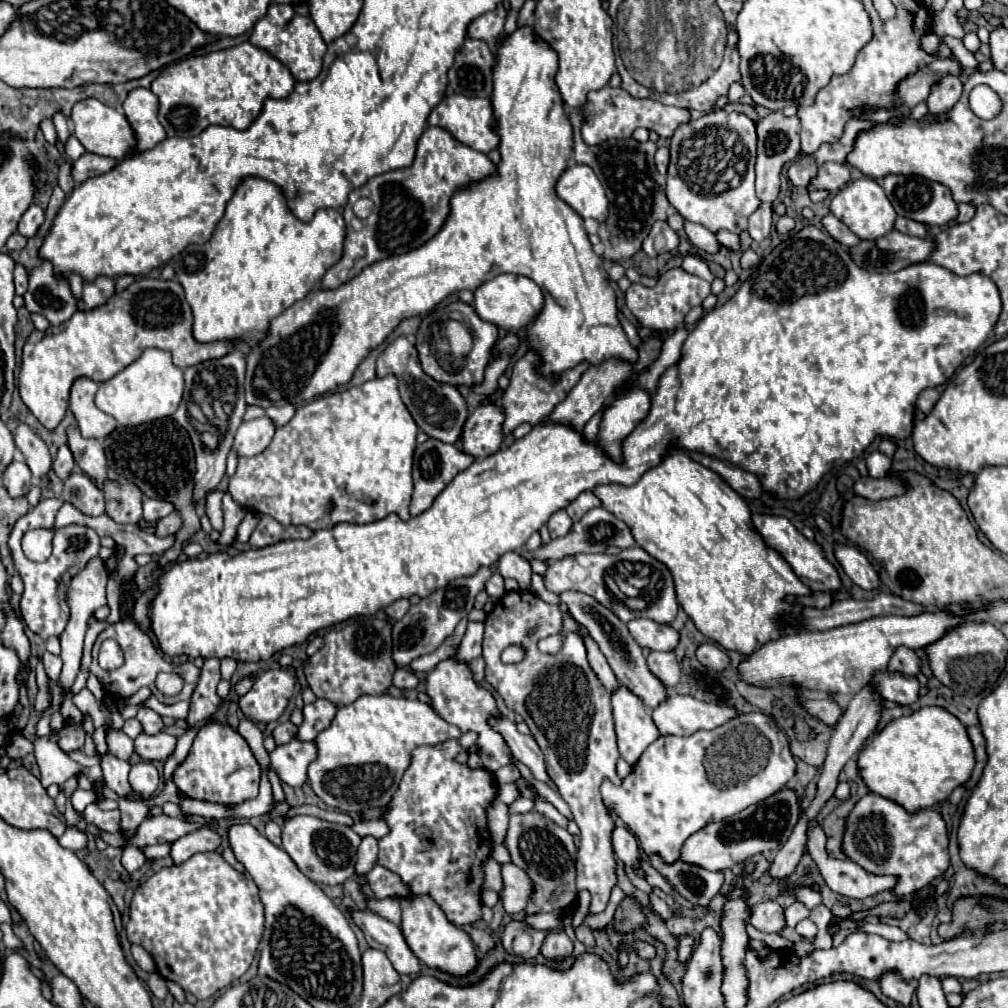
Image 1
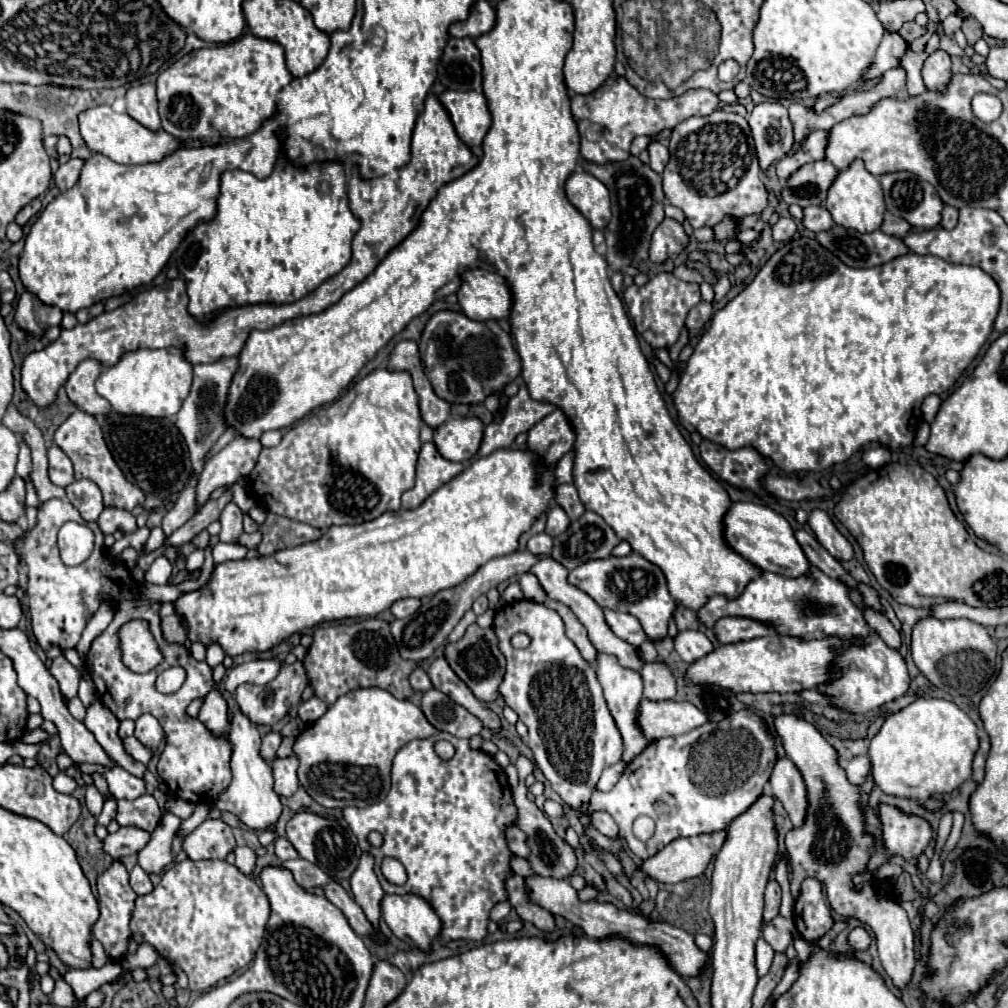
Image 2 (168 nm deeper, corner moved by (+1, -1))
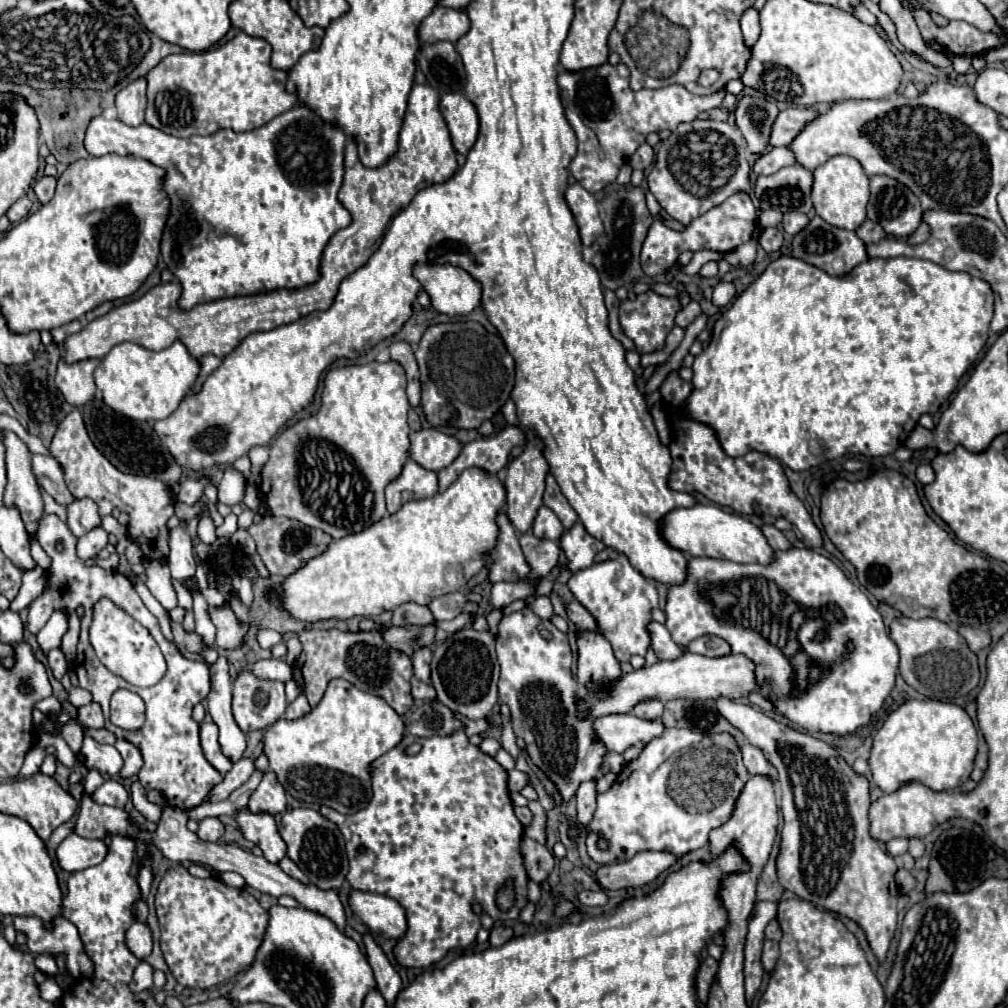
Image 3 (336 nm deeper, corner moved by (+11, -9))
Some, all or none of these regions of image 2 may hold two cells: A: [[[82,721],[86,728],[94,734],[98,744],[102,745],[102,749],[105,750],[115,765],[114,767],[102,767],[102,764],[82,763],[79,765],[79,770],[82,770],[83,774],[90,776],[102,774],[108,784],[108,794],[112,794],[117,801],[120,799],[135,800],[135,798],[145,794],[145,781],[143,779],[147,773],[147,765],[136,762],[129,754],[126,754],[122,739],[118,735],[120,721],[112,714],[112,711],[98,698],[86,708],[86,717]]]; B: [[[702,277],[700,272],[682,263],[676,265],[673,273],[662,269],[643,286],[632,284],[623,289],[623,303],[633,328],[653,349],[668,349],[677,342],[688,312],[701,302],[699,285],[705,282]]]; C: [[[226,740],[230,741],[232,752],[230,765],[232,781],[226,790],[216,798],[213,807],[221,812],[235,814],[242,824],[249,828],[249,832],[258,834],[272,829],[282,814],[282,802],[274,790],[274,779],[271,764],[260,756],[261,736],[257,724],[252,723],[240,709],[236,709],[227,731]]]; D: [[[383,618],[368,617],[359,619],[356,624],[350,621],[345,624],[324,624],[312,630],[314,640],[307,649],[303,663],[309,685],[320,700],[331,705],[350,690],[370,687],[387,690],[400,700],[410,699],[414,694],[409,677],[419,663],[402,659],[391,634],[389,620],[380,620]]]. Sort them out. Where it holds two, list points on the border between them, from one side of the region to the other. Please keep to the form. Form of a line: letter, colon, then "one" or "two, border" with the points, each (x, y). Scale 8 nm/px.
A: two, border (115, 765), (120, 765), (142, 779)
B: two, border (672, 273), (680, 279), (699, 284)
C: one
D: one

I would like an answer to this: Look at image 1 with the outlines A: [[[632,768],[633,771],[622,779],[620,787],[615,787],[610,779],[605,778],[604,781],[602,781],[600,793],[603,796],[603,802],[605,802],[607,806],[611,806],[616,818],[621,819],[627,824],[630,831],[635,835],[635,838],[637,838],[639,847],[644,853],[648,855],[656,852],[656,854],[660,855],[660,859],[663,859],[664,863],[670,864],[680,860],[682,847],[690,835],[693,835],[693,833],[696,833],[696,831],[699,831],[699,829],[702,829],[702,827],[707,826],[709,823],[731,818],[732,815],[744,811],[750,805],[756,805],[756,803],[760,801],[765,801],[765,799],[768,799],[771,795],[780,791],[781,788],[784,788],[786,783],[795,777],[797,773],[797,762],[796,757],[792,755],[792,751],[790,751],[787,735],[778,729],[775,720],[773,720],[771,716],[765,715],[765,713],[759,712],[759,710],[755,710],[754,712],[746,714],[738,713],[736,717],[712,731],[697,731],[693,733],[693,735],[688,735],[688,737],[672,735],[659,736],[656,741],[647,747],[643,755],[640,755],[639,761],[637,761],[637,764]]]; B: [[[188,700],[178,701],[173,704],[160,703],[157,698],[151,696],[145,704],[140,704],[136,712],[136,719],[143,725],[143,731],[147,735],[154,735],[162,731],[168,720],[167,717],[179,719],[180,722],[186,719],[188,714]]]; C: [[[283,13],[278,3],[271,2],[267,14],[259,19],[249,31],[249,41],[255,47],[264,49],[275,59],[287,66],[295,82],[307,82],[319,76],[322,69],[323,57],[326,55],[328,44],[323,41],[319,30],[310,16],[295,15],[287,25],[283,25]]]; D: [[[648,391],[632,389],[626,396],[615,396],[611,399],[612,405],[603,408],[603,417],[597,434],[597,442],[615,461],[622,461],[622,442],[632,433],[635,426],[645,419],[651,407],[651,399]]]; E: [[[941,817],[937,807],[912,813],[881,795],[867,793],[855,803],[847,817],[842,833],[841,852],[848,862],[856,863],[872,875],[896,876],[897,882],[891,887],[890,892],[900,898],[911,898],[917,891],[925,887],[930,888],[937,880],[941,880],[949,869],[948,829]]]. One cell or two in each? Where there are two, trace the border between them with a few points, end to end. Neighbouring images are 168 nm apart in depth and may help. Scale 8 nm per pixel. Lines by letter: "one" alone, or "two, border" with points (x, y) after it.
A: one
B: two, border (145, 703), (155, 711), (165, 719)
C: one
D: one
E: one

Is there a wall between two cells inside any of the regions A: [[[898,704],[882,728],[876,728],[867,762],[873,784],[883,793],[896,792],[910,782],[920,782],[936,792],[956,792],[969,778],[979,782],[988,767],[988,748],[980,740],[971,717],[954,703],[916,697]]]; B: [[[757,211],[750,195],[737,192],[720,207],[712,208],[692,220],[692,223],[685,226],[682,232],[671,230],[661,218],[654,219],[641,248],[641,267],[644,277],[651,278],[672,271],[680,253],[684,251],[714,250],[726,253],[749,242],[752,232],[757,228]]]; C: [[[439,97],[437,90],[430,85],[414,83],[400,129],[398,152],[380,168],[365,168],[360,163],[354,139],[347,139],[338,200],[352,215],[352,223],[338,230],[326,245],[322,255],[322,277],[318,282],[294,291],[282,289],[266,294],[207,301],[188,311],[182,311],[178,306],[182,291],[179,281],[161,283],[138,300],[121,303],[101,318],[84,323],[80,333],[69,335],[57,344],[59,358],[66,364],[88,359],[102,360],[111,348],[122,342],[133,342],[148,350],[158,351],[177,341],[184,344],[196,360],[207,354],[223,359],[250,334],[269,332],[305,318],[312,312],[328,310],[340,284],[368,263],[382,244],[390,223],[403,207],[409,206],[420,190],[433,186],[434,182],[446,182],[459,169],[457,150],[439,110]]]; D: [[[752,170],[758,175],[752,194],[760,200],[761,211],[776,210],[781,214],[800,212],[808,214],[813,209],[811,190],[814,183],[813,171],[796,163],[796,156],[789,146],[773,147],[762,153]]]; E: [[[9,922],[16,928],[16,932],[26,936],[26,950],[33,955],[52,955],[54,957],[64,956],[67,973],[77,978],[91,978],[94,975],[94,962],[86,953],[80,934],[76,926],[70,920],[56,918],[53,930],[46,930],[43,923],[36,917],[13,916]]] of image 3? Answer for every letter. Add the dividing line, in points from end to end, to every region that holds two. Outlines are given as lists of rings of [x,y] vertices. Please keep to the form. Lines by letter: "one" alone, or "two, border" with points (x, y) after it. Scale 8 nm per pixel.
A: two, border (978, 744), (973, 761), (970, 777)
B: one
C: one
D: two, border (796, 163), (781, 167), (769, 175), (758, 175)
E: one

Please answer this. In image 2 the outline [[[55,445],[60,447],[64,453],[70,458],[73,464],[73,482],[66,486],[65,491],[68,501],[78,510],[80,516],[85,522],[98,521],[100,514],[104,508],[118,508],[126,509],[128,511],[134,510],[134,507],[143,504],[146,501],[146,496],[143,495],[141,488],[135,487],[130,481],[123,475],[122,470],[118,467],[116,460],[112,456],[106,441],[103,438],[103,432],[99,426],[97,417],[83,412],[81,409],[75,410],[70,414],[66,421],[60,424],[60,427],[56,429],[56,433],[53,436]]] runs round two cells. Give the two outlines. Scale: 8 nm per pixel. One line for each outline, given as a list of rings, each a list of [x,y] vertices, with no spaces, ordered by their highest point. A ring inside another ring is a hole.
[[[81,409],[75,410],[56,429],[53,440],[55,445],[60,447],[68,458],[70,458],[73,464],[73,479],[75,481],[88,479],[98,485],[103,494],[105,508],[118,508],[131,511],[134,510],[135,506],[143,504],[146,501],[143,490],[131,484],[118,467],[103,438],[103,432],[99,426],[97,417],[88,414],[88,412],[83,412]]]
[[[73,480],[65,488],[68,501],[78,510],[85,522],[98,521],[104,510],[103,494],[92,480]]]

